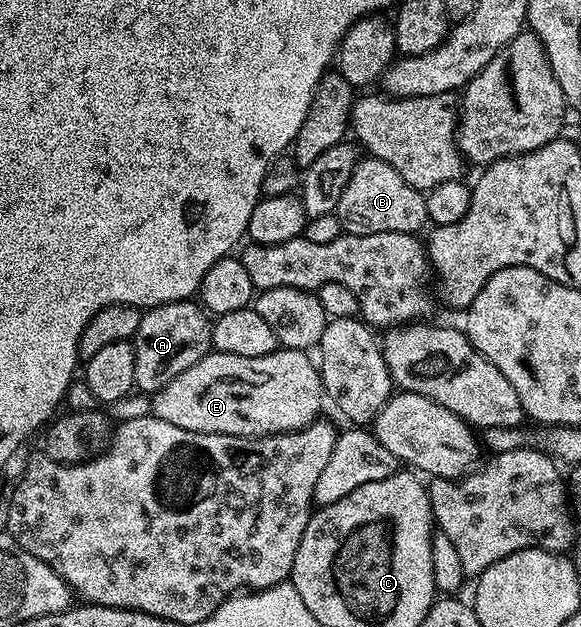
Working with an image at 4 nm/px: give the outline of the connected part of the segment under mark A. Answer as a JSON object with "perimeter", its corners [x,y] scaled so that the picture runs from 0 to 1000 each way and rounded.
{"perimeter":[[[332,477],[289,482],[244,498],[241,520],[227,539],[234,565],[232,620],[239,627],[263,628],[289,616],[303,596],[317,596],[324,584],[351,573],[363,560],[363,512],[356,499]]]}

